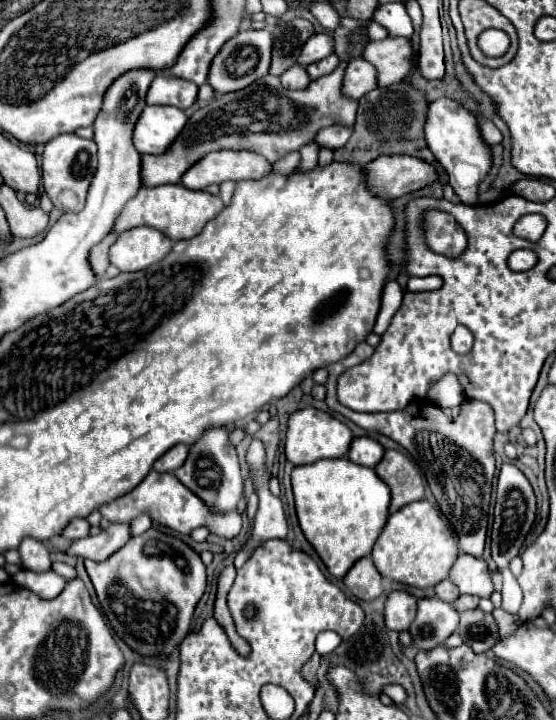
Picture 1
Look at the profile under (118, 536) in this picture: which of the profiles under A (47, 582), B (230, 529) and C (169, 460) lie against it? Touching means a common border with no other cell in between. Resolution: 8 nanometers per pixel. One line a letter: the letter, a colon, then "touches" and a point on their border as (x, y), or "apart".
A: apart
B: touches (118, 522)
C: apart

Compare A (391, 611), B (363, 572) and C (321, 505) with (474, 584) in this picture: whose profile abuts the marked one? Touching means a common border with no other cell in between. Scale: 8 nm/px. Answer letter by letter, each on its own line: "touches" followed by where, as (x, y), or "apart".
A: apart
B: apart
C: apart

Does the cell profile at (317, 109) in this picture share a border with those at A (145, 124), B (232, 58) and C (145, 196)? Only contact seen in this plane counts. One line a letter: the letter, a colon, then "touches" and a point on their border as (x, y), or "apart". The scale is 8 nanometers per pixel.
A: touches (170, 143)
B: touches (242, 89)
C: touches (160, 185)

